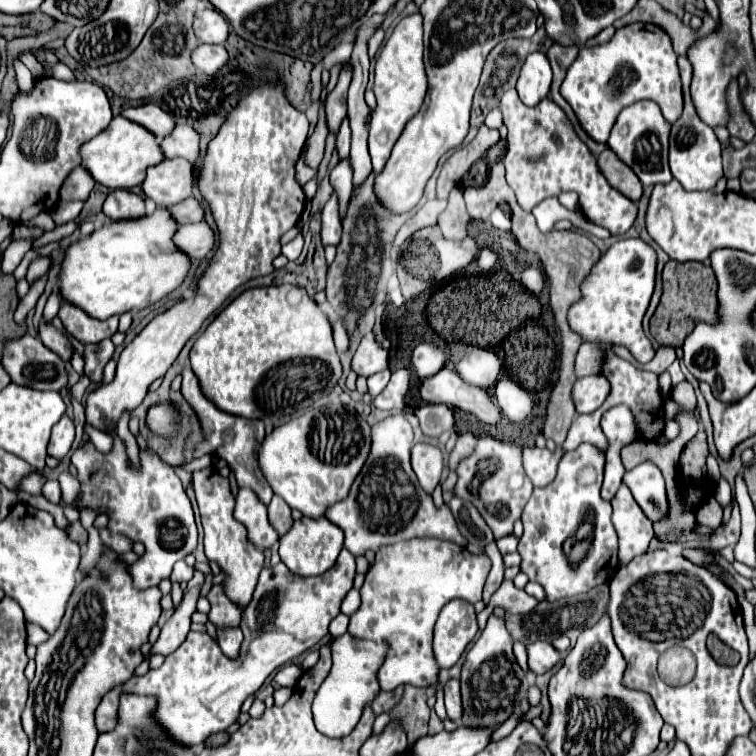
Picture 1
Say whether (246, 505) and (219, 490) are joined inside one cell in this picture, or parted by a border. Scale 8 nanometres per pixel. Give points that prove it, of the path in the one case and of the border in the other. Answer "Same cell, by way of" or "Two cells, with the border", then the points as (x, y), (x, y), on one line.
Two cells, with the border (235, 498), (236, 503), (233, 515), (241, 525), (245, 526), (248, 542), (255, 545), (256, 550), (264, 550), (266, 552)

